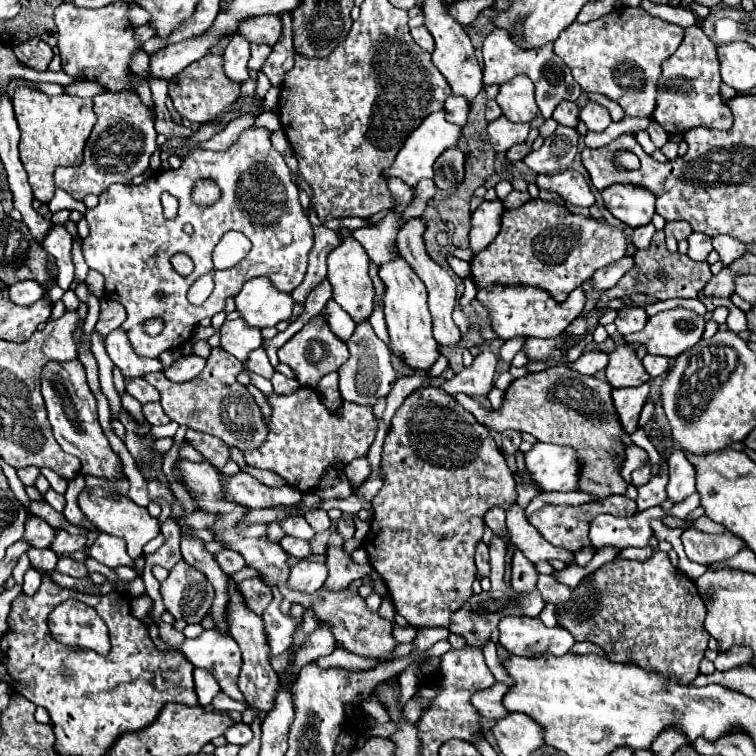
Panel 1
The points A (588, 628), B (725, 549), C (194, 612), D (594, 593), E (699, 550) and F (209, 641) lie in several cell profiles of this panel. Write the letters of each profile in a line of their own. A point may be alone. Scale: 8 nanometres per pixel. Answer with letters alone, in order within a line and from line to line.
A D
B E
C
F

